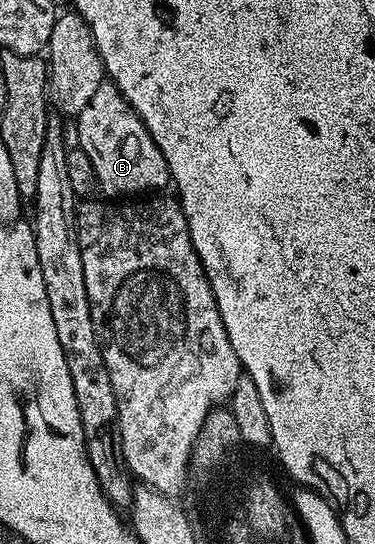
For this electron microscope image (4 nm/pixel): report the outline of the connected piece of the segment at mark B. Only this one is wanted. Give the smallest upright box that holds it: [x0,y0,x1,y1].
[75,84,171,194]

